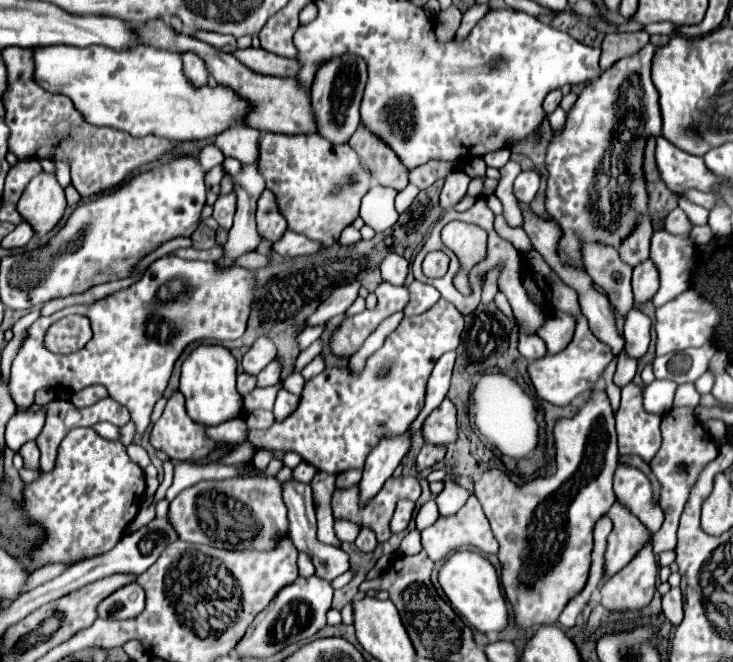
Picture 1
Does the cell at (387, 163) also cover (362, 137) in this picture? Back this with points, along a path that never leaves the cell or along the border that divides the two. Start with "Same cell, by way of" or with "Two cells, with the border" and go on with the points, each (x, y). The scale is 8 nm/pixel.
Same cell, by way of (390, 159)

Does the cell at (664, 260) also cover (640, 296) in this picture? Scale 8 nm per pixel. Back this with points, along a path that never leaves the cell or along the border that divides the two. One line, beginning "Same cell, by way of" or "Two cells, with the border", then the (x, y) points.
Two cells, with the border (650, 257), (654, 262), (654, 267), (657, 267), (660, 279), (660, 288), (652, 300)

